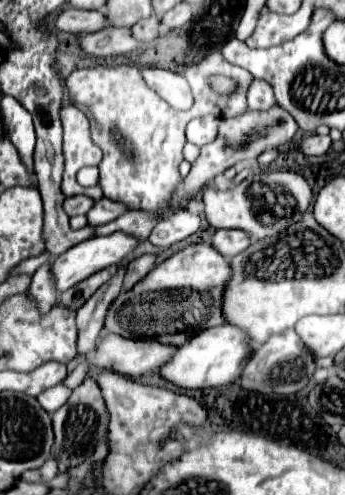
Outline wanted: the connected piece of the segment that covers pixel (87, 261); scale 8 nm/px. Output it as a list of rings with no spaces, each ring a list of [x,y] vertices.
[[[115,232],[111,236],[93,236],[93,238],[77,244],[73,248],[69,248],[67,252],[63,252],[61,256],[57,256],[53,260],[51,272],[55,272],[55,290],[65,292],[67,288],[71,288],[71,286],[83,282],[85,278],[89,278],[91,274],[99,272],[101,268],[107,268],[111,264],[121,264],[127,258],[127,254],[133,252],[135,246],[139,246],[139,242],[133,236]]]

